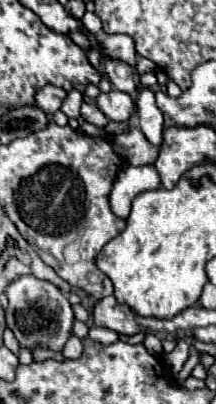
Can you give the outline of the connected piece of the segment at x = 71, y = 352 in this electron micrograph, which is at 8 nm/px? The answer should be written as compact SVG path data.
M71 335L63 349L63 356L68 359L78 359L83 352L82 341L75 335Z

